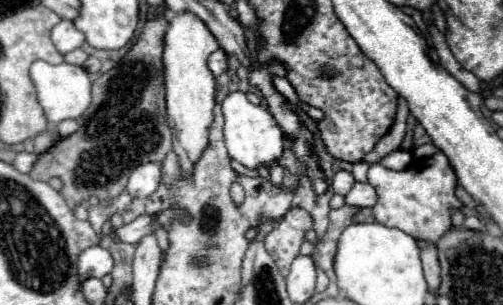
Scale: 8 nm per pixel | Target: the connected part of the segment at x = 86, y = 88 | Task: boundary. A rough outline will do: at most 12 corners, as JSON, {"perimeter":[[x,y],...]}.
{"perimeter":[[35,61],[29,75],[51,125],[91,103],[83,67]]}

